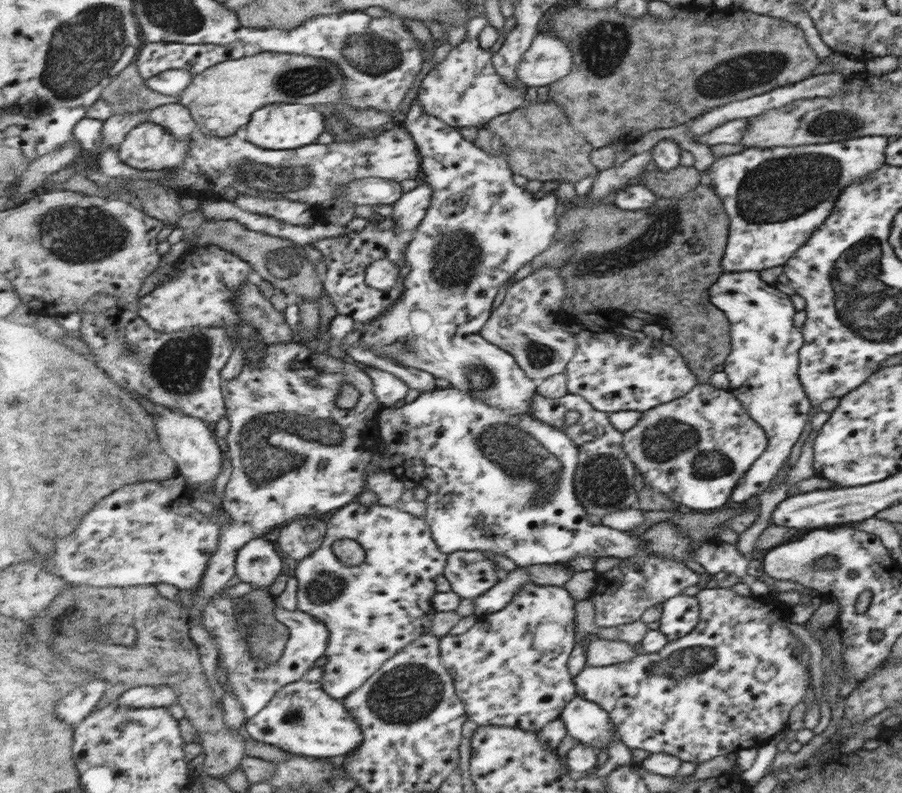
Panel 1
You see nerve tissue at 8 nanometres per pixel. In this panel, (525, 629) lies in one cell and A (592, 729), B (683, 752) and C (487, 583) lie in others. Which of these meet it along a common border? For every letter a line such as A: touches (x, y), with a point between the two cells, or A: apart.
A: touches (566, 705)
B: touches (575, 687)
C: apart

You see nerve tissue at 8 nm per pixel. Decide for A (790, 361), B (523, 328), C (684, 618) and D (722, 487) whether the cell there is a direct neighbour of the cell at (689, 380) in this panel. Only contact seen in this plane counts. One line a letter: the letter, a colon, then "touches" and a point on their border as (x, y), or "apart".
A: apart
B: touches (574, 353)
C: apart
D: touches (671, 400)

